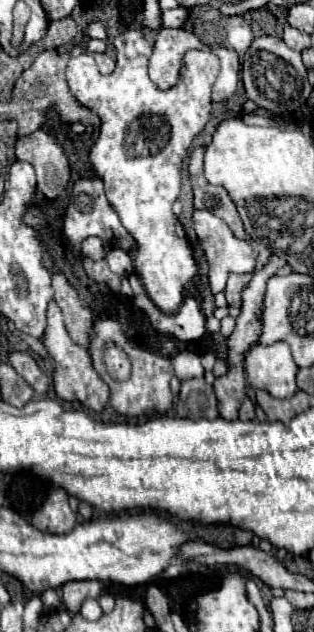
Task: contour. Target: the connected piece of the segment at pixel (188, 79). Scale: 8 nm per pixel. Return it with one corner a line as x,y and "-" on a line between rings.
131,29
121,33
117,39
117,67
109,75
101,75
95,59
91,55
77,55
69,61
66,68
67,83
73,95
79,103
89,107
95,115
101,119
99,137
95,147
89,153
89,159
97,171
97,175
103,179
105,195
111,207
117,211
121,223
125,229
135,237
139,249
135,257
135,273
139,275
147,295
151,301
167,315
175,313
175,297
177,293
185,289
185,285
197,275
197,263
193,259
193,251
187,243
187,235
173,215
173,203
179,197
181,191
181,163
187,155
191,141
197,133
205,127
211,113
211,87
219,73
219,59
211,51
199,51
193,49
186,52
183,60
181,79
171,89
159,89
153,85
147,73
147,61
153,51
153,47
145,39
145,31

